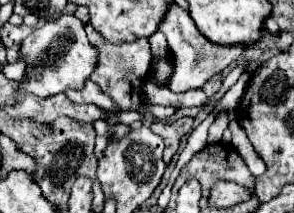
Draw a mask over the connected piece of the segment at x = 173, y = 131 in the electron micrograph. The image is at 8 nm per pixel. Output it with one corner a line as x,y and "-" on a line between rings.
181,117
173,125
153,125
153,133
163,137
165,141
165,163
171,161
171,157
177,153
182,137
193,128
194,119
191,117

